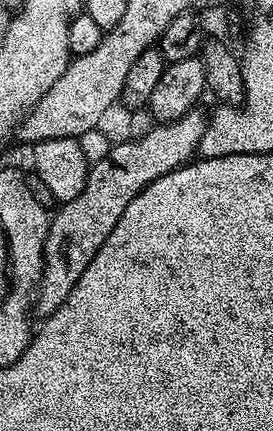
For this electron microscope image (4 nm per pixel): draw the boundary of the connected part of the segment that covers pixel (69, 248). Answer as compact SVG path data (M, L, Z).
M200 110L187 112L182 118L160 122L136 139L124 138L121 144L113 143L106 158L95 161L88 169L88 181L78 198L63 201L60 213L51 217L44 243L44 278L40 281L34 308L41 317L52 316L70 290L78 286L82 270L90 266L94 254L106 242L110 230L118 226L118 218L126 206L150 182L170 174L175 168L189 163L199 153L202 134L208 125L208 116Z

